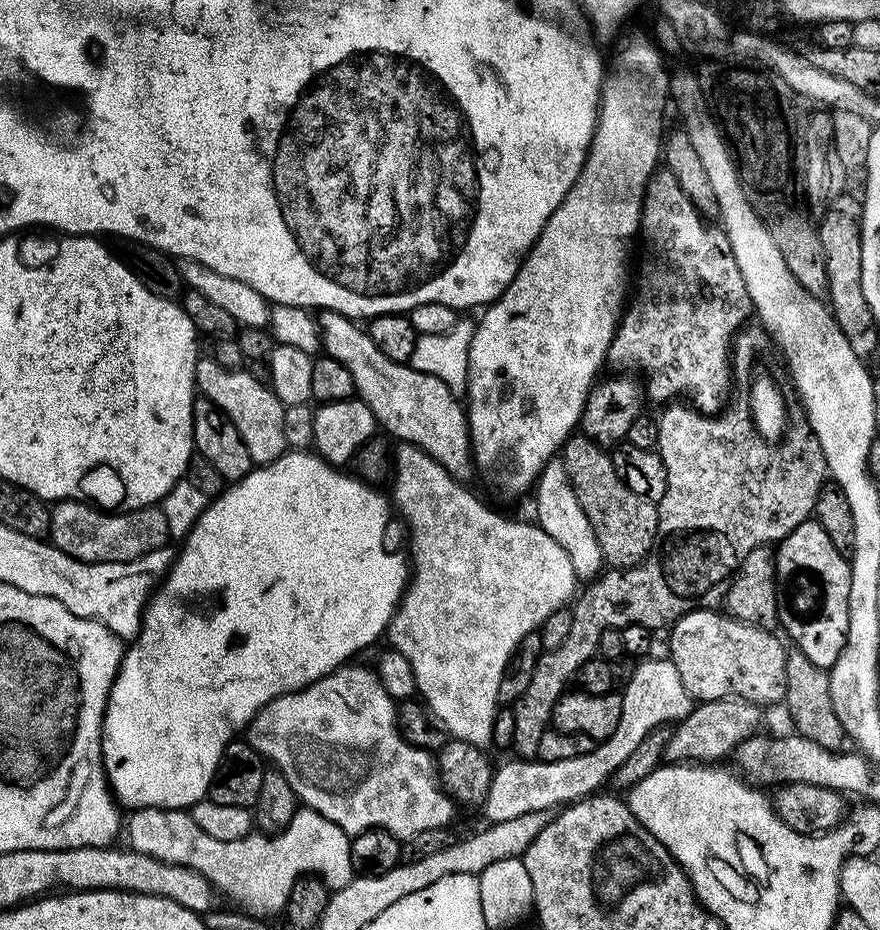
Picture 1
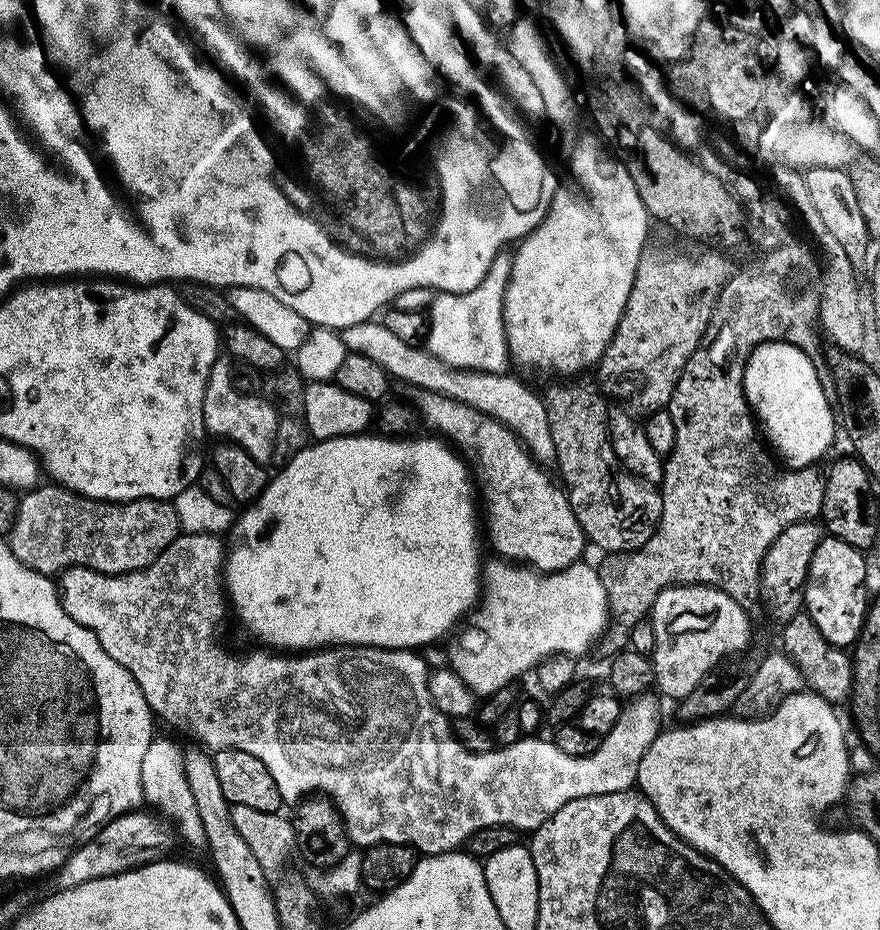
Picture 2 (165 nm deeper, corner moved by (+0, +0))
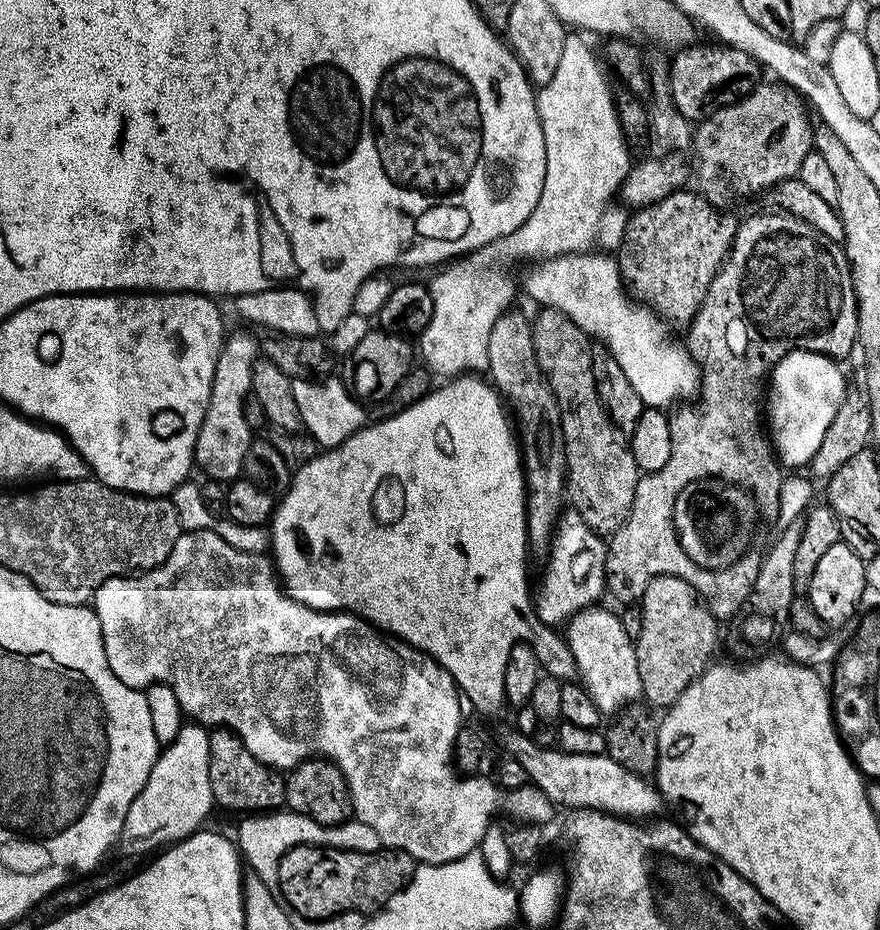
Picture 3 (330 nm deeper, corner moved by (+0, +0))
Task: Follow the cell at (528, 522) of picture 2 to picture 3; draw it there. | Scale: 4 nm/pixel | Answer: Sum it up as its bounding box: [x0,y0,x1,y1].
[534,507,607,626]

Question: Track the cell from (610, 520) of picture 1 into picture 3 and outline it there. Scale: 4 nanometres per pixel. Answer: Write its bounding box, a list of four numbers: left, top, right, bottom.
[531,307,642,538]

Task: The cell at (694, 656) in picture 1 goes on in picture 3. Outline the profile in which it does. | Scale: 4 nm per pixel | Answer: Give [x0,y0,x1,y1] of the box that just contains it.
[634,576,718,710]

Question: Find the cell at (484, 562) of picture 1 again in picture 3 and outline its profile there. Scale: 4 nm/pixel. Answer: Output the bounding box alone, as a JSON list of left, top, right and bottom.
[566,607,642,714]

